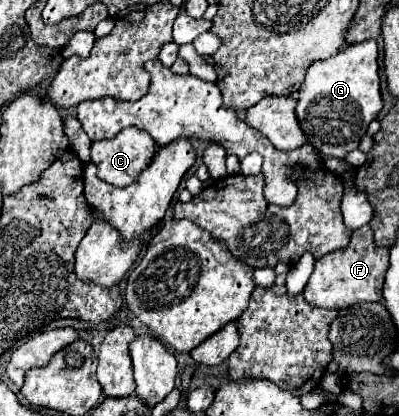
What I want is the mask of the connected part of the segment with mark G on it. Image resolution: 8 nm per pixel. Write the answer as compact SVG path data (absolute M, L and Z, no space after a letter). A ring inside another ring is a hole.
M367 39L361 43L347 45L337 55L315 61L309 65L303 85L299 87L297 119L307 135L307 141L323 155L343 159L351 149L357 149L359 139L365 135L367 125L383 109L379 93L379 63L377 63L377 41Z

